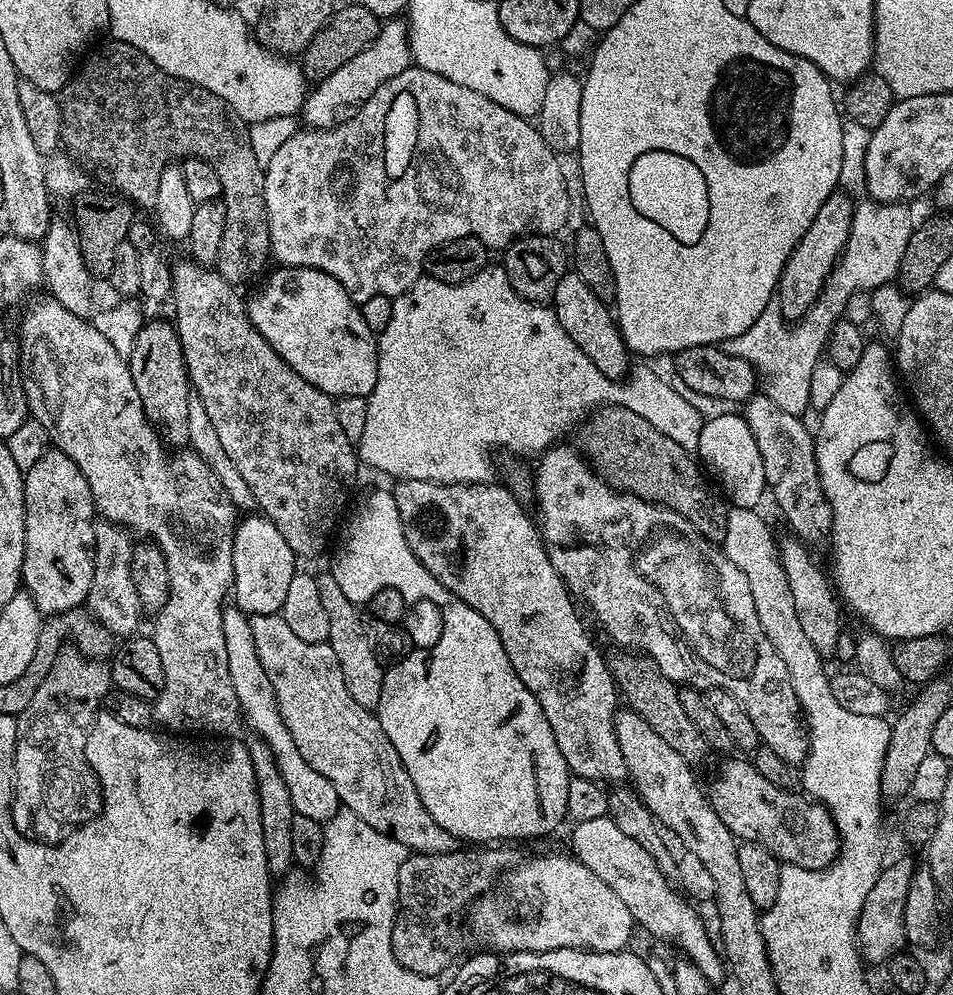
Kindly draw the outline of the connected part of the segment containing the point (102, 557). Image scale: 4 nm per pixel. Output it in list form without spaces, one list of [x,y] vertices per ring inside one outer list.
[[[107,522],[97,523],[95,530],[95,572],[91,580],[86,606],[102,626],[118,638],[131,637],[137,628],[144,609],[134,587],[130,574],[130,560],[133,556],[134,542],[131,535],[120,525]]]

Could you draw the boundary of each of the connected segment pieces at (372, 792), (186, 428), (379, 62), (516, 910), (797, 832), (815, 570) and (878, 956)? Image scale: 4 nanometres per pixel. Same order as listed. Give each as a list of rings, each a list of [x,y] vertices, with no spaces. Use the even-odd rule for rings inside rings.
[[[258,614],[247,619],[250,630],[254,630],[254,650],[258,650],[258,658],[262,658],[262,670],[266,670],[270,686],[274,686],[276,705],[286,730],[290,730],[290,738],[294,738],[294,746],[298,746],[298,754],[302,754],[302,758],[306,758],[306,762],[310,762],[310,766],[314,766],[314,770],[318,770],[318,774],[338,790],[341,805],[362,818],[366,826],[374,826],[374,830],[394,838],[394,842],[402,842],[409,853],[446,854],[456,851],[456,836],[442,830],[442,826],[430,818],[430,810],[422,806],[422,798],[418,798],[418,790],[414,790],[410,774],[406,774],[402,758],[398,758],[398,750],[390,746],[390,738],[386,738],[380,719],[350,698],[350,690],[346,690],[342,678],[342,666],[331,646],[327,642],[315,644],[298,638],[282,614]]]
[[[149,319],[144,322],[134,338],[133,352],[127,361],[138,398],[142,398],[144,413],[156,435],[169,449],[183,449],[188,444],[190,434],[190,402],[194,393],[192,385],[188,383],[186,362],[175,327],[164,320]]]
[[[400,18],[385,19],[380,25],[378,38],[374,38],[374,42],[370,42],[370,46],[366,46],[366,50],[362,50],[362,54],[358,54],[354,58],[350,58],[350,62],[338,66],[338,70],[334,70],[334,74],[319,81],[313,87],[316,89],[313,92],[311,89],[305,95],[302,120],[304,116],[305,122],[308,123],[305,125],[309,129],[332,128],[340,123],[342,114],[365,104],[374,94],[374,90],[378,90],[378,86],[390,82],[390,78],[398,78],[398,74],[402,74],[402,70],[413,67],[413,64],[407,23]]]
[[[568,854],[536,856],[525,864],[517,863],[503,883],[485,892],[472,905],[471,916],[472,928],[480,932],[484,946],[505,953],[549,952],[559,948],[622,952],[631,945],[628,943],[634,929],[632,915],[622,898],[594,870]]]
[[[724,758],[706,795],[737,841],[757,843],[785,864],[810,870],[828,868],[840,855],[840,834],[823,804],[792,788],[779,788],[758,774],[755,763]]]
[[[795,538],[787,539],[781,539],[778,547],[780,561],[786,570],[786,582],[790,582],[790,594],[794,594],[794,610],[798,610],[798,622],[801,624],[806,638],[810,638],[810,642],[814,642],[821,658],[835,657],[838,640],[842,637],[842,630],[840,630],[842,604],[834,591],[833,581],[826,575],[825,569],[823,572],[812,561],[812,556],[808,553],[811,551],[805,545]]]
[[[896,860],[884,866],[880,876],[874,882],[870,894],[866,894],[866,902],[860,911],[860,917],[856,923],[856,942],[860,949],[861,957],[869,965],[887,965],[888,959],[894,954],[905,951],[906,926],[904,915],[906,914],[906,894],[910,891],[910,880],[914,871],[914,864],[908,860]]]

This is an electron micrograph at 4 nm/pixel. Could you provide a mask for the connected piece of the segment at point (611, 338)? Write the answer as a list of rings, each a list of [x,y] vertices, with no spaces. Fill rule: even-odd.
[[[565,271],[554,290],[550,304],[558,322],[562,322],[562,330],[566,330],[570,338],[574,338],[574,346],[578,346],[578,350],[582,350],[582,354],[586,354],[586,358],[590,358],[590,362],[594,362],[594,366],[602,370],[602,374],[612,380],[619,380],[629,371],[630,353],[624,345],[615,315],[610,311],[609,305],[599,300],[575,271]]]

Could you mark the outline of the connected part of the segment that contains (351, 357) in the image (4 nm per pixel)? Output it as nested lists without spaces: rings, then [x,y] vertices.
[[[283,266],[275,270],[264,289],[246,304],[256,332],[310,386],[318,386],[318,390],[333,398],[366,398],[378,382],[378,340],[362,319],[360,305],[322,270]]]

